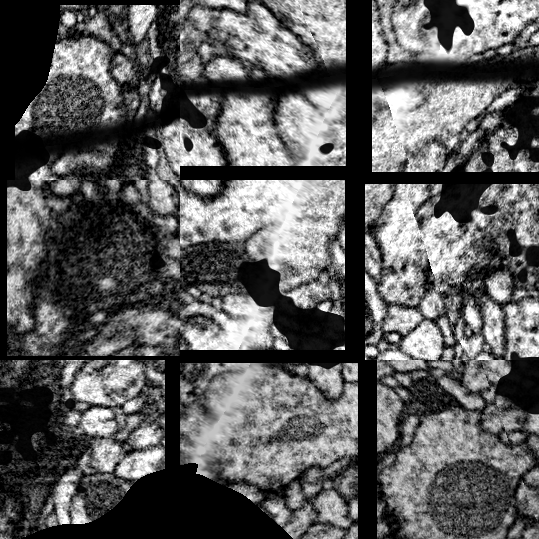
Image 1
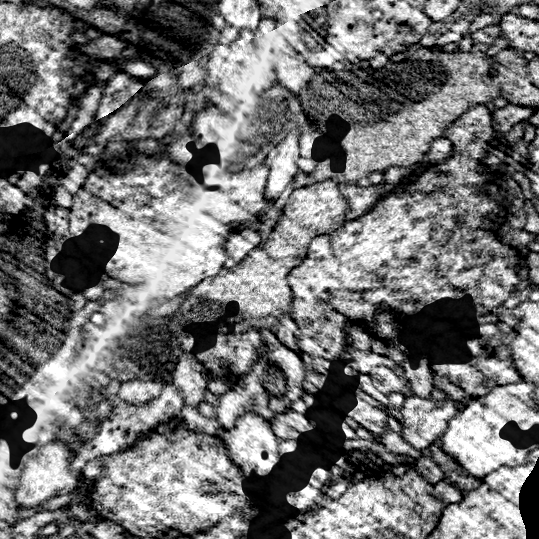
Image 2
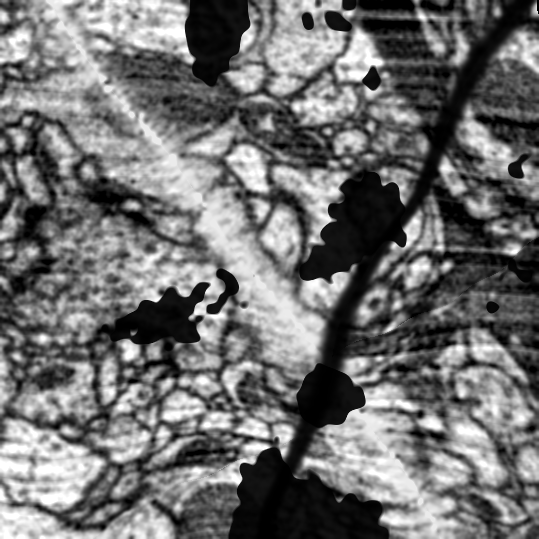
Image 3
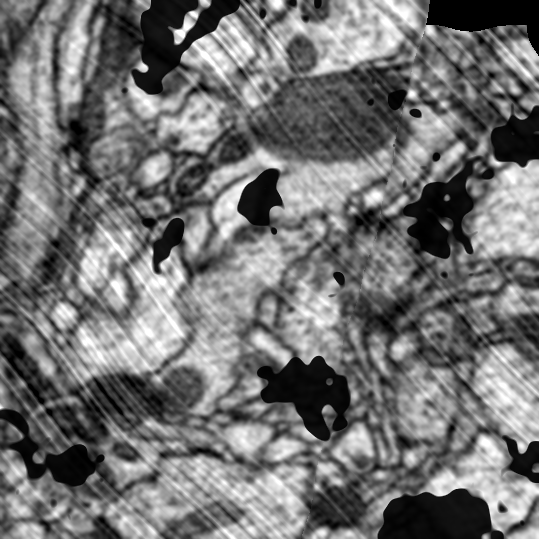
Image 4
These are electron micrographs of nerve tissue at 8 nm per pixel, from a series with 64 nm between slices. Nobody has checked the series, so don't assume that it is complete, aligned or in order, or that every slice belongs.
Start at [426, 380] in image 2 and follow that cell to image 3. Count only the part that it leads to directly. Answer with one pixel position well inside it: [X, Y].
[109, 370]

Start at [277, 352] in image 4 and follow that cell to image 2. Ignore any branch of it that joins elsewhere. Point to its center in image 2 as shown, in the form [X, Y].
[278, 376]

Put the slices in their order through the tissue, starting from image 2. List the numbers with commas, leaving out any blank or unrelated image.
2, 3, 1, 4

